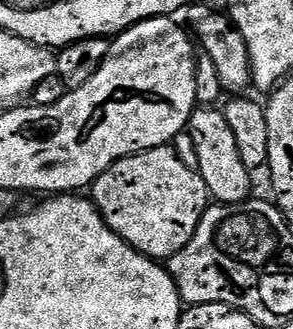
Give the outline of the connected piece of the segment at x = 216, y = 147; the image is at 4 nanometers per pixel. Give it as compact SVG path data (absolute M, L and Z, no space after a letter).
M196 108L191 113L186 133L193 140L193 148L197 148L198 172L201 180L205 180L208 195L216 203L228 206L238 202L246 202L252 197L251 178L252 171L241 164L241 155L237 152L237 140L233 140L233 132L225 121L222 109Z

